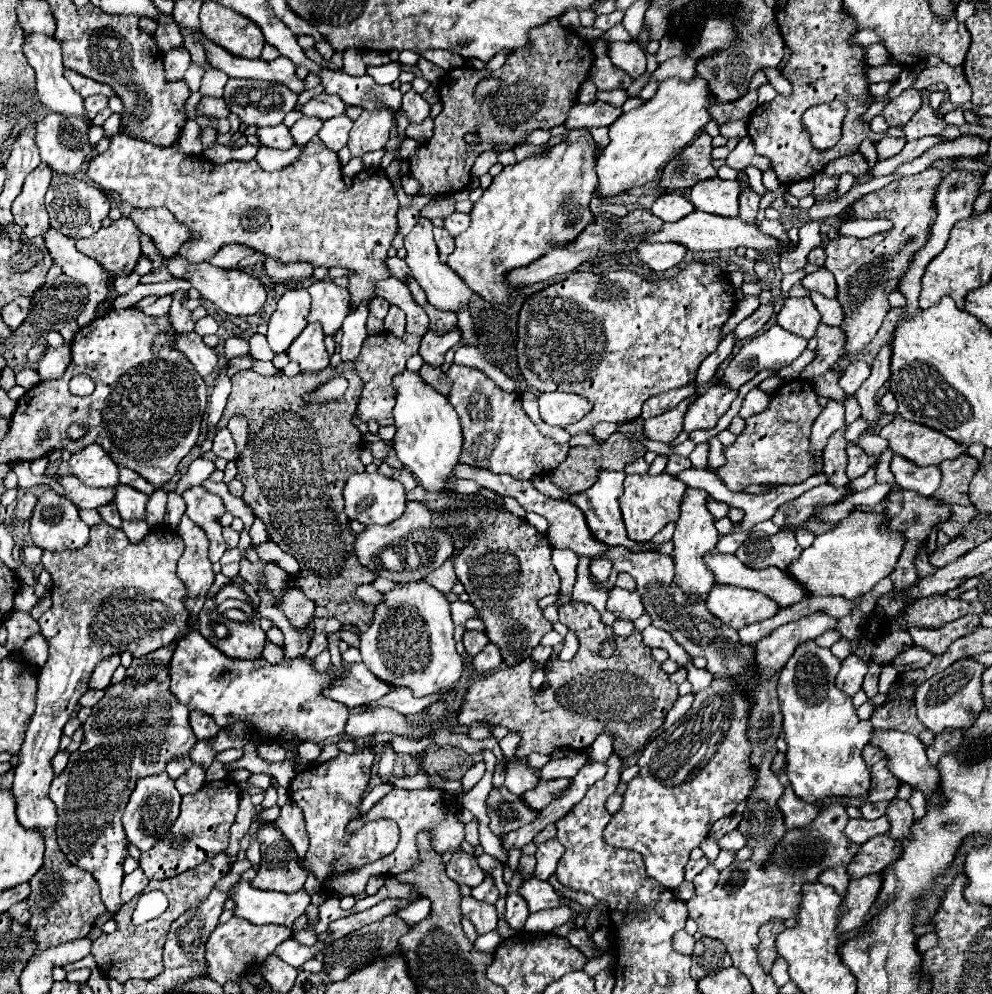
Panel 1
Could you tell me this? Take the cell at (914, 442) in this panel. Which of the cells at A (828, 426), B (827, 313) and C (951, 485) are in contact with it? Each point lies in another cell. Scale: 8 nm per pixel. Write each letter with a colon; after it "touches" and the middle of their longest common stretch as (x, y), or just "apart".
A: apart
B: apart
C: touches (952, 459)

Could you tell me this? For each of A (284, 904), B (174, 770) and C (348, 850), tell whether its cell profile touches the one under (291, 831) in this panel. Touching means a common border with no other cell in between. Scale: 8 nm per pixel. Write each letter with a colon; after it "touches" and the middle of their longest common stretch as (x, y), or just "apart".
A: apart
B: apart
C: touches (304, 827)

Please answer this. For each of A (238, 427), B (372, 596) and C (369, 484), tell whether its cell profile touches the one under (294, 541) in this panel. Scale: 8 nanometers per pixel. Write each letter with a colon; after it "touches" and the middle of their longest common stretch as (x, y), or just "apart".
A: touches (248, 428)
B: touches (362, 599)
C: touches (343, 496)

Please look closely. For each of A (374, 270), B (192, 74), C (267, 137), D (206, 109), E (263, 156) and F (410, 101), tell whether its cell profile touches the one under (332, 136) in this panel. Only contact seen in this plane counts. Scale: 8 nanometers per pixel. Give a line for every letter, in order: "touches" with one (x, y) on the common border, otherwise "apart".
A: touches (325, 144)
B: apart
C: apart
D: apart
E: apart
F: apart

